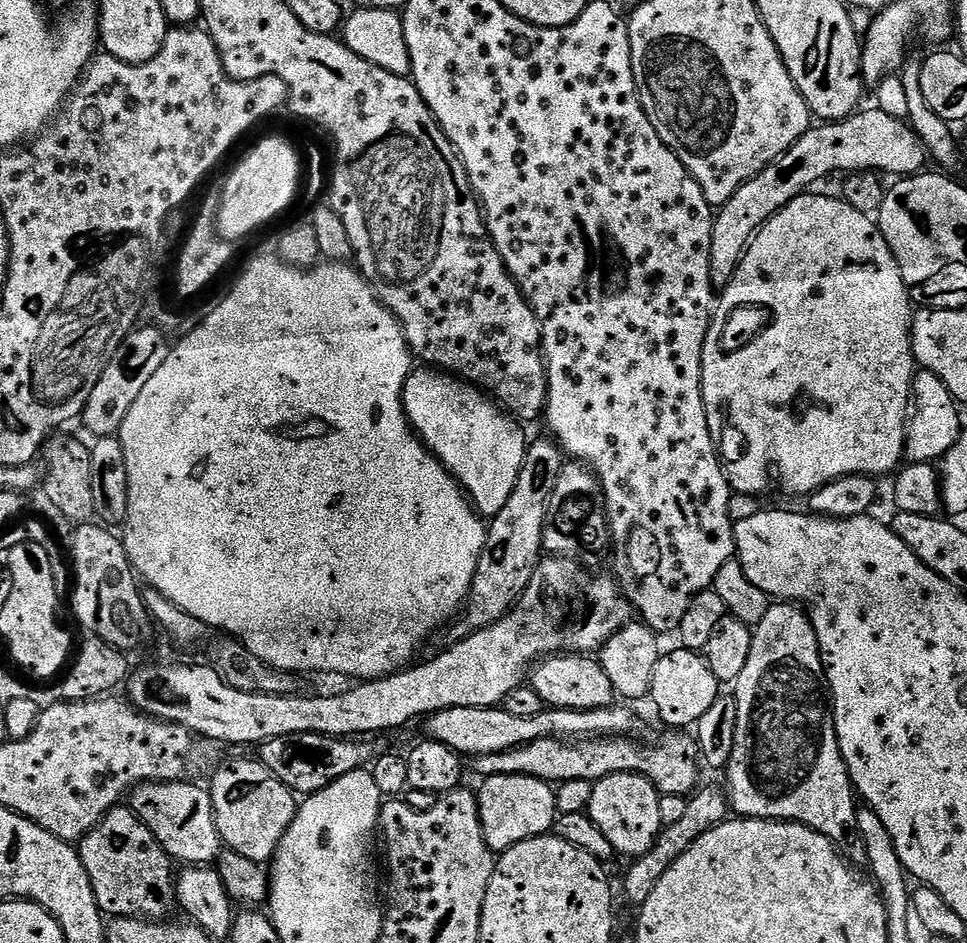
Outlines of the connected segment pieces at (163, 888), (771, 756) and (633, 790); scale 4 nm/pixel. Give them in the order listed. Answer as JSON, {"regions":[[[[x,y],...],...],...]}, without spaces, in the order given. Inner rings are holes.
{"regions":[[[[131,807],[111,808],[98,826],[78,841],[78,851],[105,917],[147,918],[153,922],[171,917],[168,915],[172,907],[175,909],[178,904],[173,861],[162,850],[158,838],[132,813]]],[[[791,602],[769,603],[766,618],[754,626],[750,658],[746,658],[746,667],[734,685],[738,718],[734,750],[726,769],[726,795],[731,811],[737,817],[801,824],[835,844],[842,844],[848,834],[855,831],[856,791],[838,746],[826,689],[827,676],[818,638],[807,612],[801,605]]],[[[639,772],[610,774],[593,783],[587,814],[594,826],[606,834],[613,853],[635,858],[649,852],[659,837],[662,829],[662,813],[658,811],[660,797],[660,791]]]]}

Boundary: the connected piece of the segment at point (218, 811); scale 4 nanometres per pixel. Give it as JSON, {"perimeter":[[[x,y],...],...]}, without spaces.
{"perimeter":[[[259,759],[232,760],[224,764],[212,776],[210,783],[212,793],[212,805],[214,806],[214,822],[218,826],[221,845],[230,851],[236,851],[243,858],[261,866],[267,865],[275,856],[286,830],[290,830],[290,824],[294,822],[298,807],[297,793],[291,792],[266,765],[260,763]]]}

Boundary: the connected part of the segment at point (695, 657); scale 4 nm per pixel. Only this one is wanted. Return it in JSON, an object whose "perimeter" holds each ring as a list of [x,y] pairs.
{"perimeter":[[[677,647],[677,652],[665,651],[658,666],[654,666],[650,701],[656,707],[660,720],[672,730],[688,730],[699,722],[702,714],[714,706],[716,699],[722,695],[722,685],[714,678],[714,670],[704,661],[699,651]]]}

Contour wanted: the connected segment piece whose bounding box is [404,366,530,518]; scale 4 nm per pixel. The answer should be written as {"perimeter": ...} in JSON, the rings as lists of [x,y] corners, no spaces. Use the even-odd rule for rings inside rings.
{"perimeter":[[[428,366],[417,367],[408,376],[408,381],[404,387],[404,413],[408,415],[408,423],[412,425],[412,431],[424,441],[424,445],[432,451],[442,462],[442,466],[451,474],[455,480],[460,483],[464,489],[464,495],[472,502],[473,508],[480,513],[481,517],[491,518],[498,514],[498,510],[502,510],[502,506],[506,506],[506,501],[510,499],[510,494],[514,494],[514,482],[518,482],[518,474],[522,474],[522,462],[526,458],[526,450],[530,443],[529,437],[524,437],[521,421],[513,418],[509,413],[505,412],[499,404],[493,402],[480,389],[472,387],[471,384],[443,371],[433,370]]]}

